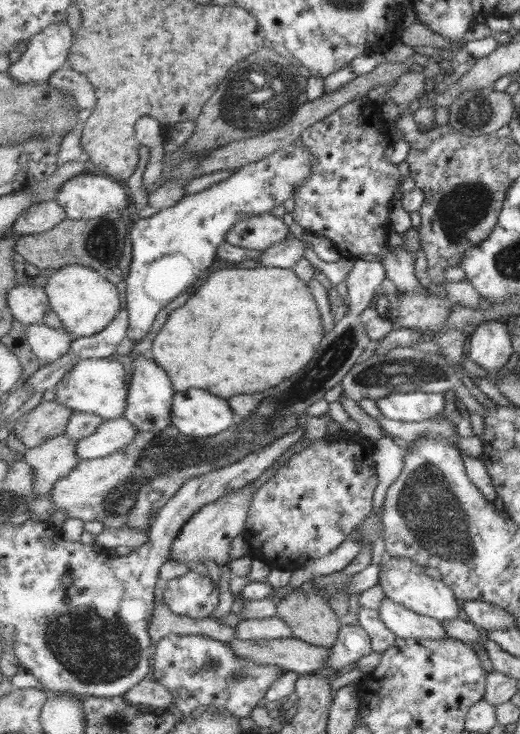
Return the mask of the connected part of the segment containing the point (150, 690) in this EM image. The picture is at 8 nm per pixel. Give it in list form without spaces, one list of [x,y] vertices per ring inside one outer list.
[[[152,677],[143,679],[137,687],[126,692],[124,697],[130,705],[175,709],[176,698],[173,691]]]

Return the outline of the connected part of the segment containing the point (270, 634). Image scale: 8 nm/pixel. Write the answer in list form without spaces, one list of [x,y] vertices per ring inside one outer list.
[[[278,616],[264,619],[241,619],[234,627],[235,638],[241,640],[278,639],[294,636],[293,629]]]

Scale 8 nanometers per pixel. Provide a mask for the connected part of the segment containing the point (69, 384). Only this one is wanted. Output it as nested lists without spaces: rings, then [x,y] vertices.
[[[88,358],[77,361],[69,374],[54,388],[55,401],[75,412],[89,412],[101,416],[103,420],[124,417],[127,412],[127,400],[130,399],[131,378],[125,366],[117,361],[104,358]]]

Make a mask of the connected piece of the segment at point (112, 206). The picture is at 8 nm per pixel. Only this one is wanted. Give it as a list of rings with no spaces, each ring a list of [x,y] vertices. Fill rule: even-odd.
[[[91,169],[67,180],[56,194],[56,200],[65,208],[68,218],[91,220],[109,214],[122,214],[131,204],[122,182],[105,175],[96,175]]]

